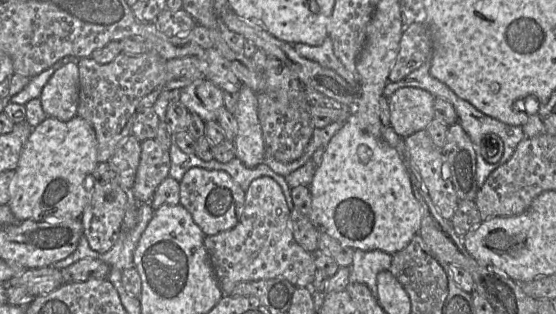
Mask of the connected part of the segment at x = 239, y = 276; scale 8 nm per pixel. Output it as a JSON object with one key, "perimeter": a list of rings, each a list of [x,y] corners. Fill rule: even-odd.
{"perimeter":[[[269,176],[258,177],[258,178],[254,179],[251,182],[251,184],[249,185],[249,188],[245,192],[245,204],[244,204],[243,212],[239,219],[238,224],[235,227],[233,227],[232,229],[220,232],[216,235],[211,235],[211,236],[205,235],[204,245],[207,250],[208,255],[209,255],[209,258],[210,258],[212,267],[214,269],[215,275],[217,277],[217,280],[219,282],[219,285],[220,285],[224,295],[227,295],[227,296],[231,295],[234,287],[239,282],[267,280],[267,279],[272,279],[272,278],[276,278],[276,277],[282,277],[282,278],[288,280],[295,287],[311,288],[311,283],[314,279],[314,275],[317,270],[312,253],[306,251],[294,239],[294,236],[293,236],[293,233],[292,233],[292,230],[290,227],[290,210],[288,208],[286,199],[284,197],[284,194],[282,192],[281,187],[279,186],[279,184]]]}

